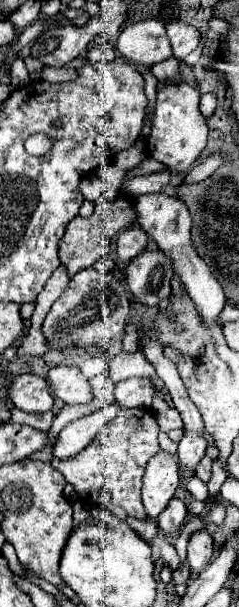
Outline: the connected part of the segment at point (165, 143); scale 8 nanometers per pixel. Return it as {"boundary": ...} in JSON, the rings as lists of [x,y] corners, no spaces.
{"boundary":[[[171,81],[157,87],[155,115],[149,135],[149,157],[163,163],[170,172],[185,173],[207,145],[207,123],[199,111],[199,89],[185,81]]]}

